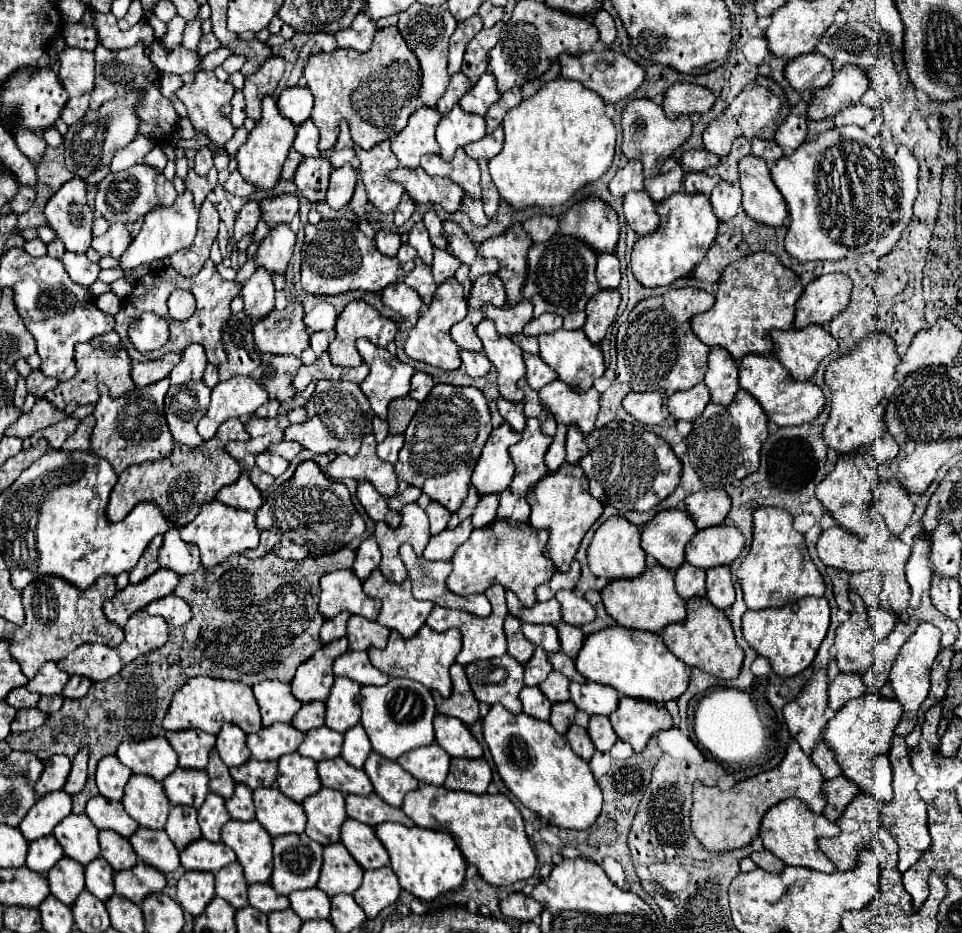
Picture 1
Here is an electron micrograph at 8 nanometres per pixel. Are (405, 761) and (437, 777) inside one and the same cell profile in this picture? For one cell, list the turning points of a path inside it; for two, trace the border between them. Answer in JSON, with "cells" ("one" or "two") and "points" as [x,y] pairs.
{"cells":"one","points":[[430,775]]}

